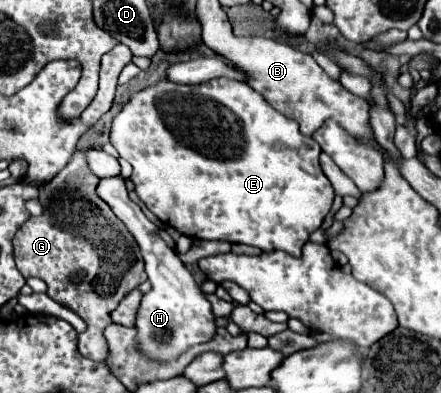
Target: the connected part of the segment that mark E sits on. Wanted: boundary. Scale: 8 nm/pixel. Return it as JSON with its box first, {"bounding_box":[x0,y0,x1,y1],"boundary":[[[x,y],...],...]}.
{"bounding_box":[111,77,335,257],"boundary":[[[221,77],[221,79],[213,79],[209,83],[201,83],[201,85],[177,85],[177,83],[171,83],[171,81],[163,79],[157,85],[135,93],[123,105],[123,109],[117,113],[117,117],[113,119],[111,143],[119,151],[119,155],[133,165],[131,181],[135,183],[135,193],[147,205],[147,209],[151,213],[155,213],[163,223],[169,221],[169,227],[175,227],[179,233],[183,233],[183,235],[187,235],[191,239],[245,243],[245,245],[259,247],[261,251],[281,249],[281,251],[287,251],[293,257],[299,257],[301,247],[309,241],[309,235],[315,229],[321,227],[325,215],[329,213],[329,209],[333,205],[335,191],[333,191],[333,187],[329,185],[329,179],[325,177],[325,173],[321,173],[321,167],[319,167],[321,147],[311,137],[305,137],[299,131],[297,121],[277,113],[255,89],[251,89],[247,83],[237,81],[237,79]]]}

